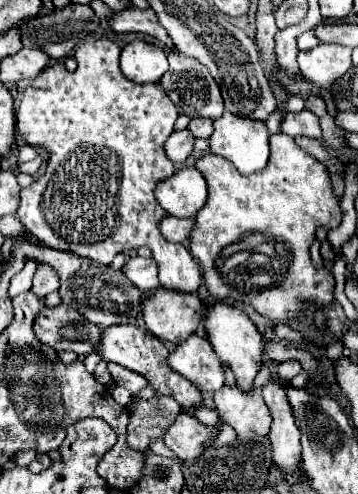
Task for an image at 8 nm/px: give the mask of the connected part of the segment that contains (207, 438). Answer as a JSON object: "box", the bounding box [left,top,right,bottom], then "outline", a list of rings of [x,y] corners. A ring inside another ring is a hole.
{"box":[164,411,220,463],"outline":[[[182,411],[176,417],[174,425],[166,431],[164,441],[178,455],[178,459],[188,463],[200,459],[206,453],[206,443],[214,441],[218,433],[220,433],[220,423],[208,427],[190,413]]]}

